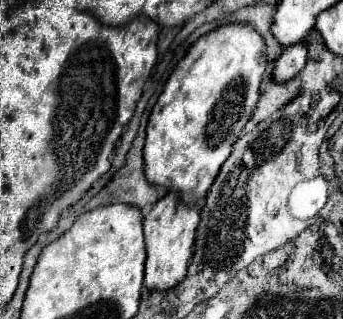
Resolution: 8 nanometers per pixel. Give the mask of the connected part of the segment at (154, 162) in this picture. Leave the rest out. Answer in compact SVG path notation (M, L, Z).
M226 24L198 38L170 74L150 114L144 144L146 178L178 192L186 204L204 198L258 104L264 70L266 44L250 24Z

